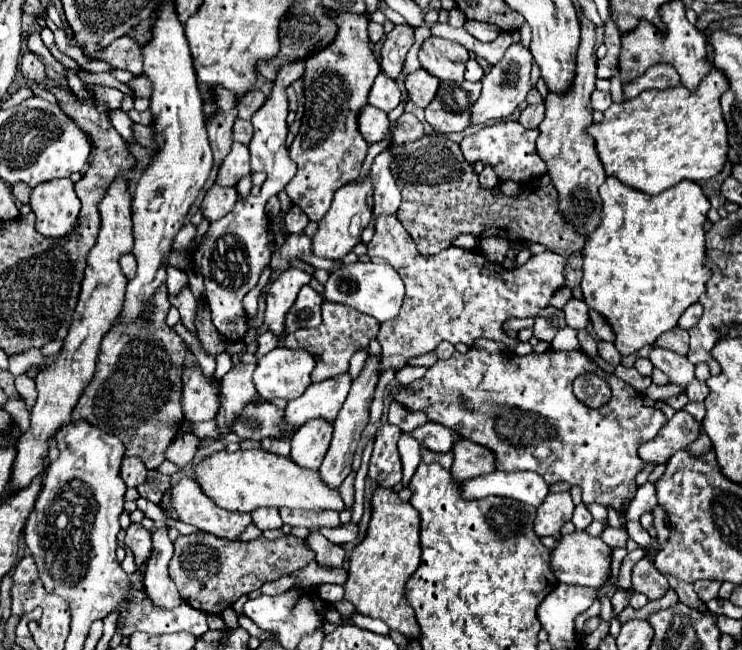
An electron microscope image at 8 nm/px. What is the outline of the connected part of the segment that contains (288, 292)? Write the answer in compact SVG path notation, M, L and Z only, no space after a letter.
M289 267L285 269L271 285L267 295L267 311L265 311L265 323L269 325L269 331L273 331L277 337L283 337L281 333L281 321L285 319L287 309L293 305L299 289L303 285L309 285L311 273L303 269Z

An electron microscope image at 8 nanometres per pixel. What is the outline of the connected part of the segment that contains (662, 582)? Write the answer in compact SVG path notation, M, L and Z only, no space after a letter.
M643 557L633 567L633 589L637 593L647 595L647 599L659 599L661 595L665 595L665 591L669 587L667 587L665 575L661 575L655 569L653 561L647 559L647 557Z

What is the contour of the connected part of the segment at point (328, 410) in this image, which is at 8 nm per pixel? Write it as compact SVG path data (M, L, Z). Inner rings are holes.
M343 373L321 383L311 383L299 399L293 399L287 405L285 423L297 427L305 425L311 419L325 419L327 423L333 423L345 403L351 381L351 375Z

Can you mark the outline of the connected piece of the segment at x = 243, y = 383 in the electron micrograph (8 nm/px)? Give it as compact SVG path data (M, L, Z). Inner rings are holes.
M243 353L239 357L239 363L229 369L223 377L223 387L221 387L221 407L215 417L219 429L223 433L229 433L229 425L235 417L235 413L241 413L241 407L245 407L255 395L255 385L251 381L253 369L257 365L257 357L253 353Z

